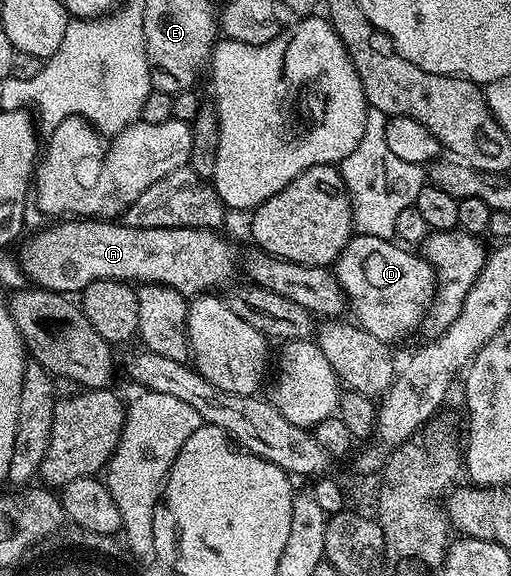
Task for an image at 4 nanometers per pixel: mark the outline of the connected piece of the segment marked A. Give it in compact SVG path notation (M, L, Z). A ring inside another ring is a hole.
M71 217L66 221L59 221L56 227L50 225L44 226L36 235L38 235L27 247L24 255L21 255L21 266L30 282L36 288L43 288L47 291L56 291L62 293L82 293L93 281L98 279L119 279L123 283L132 285L142 285L144 283L160 283L166 287L177 289L182 295L194 297L204 293L214 292L215 287L226 288L232 282L231 278L235 275L235 251L231 248L231 243L225 236L219 235L218 230L205 227L129 227L122 221L104 221L98 217Z

